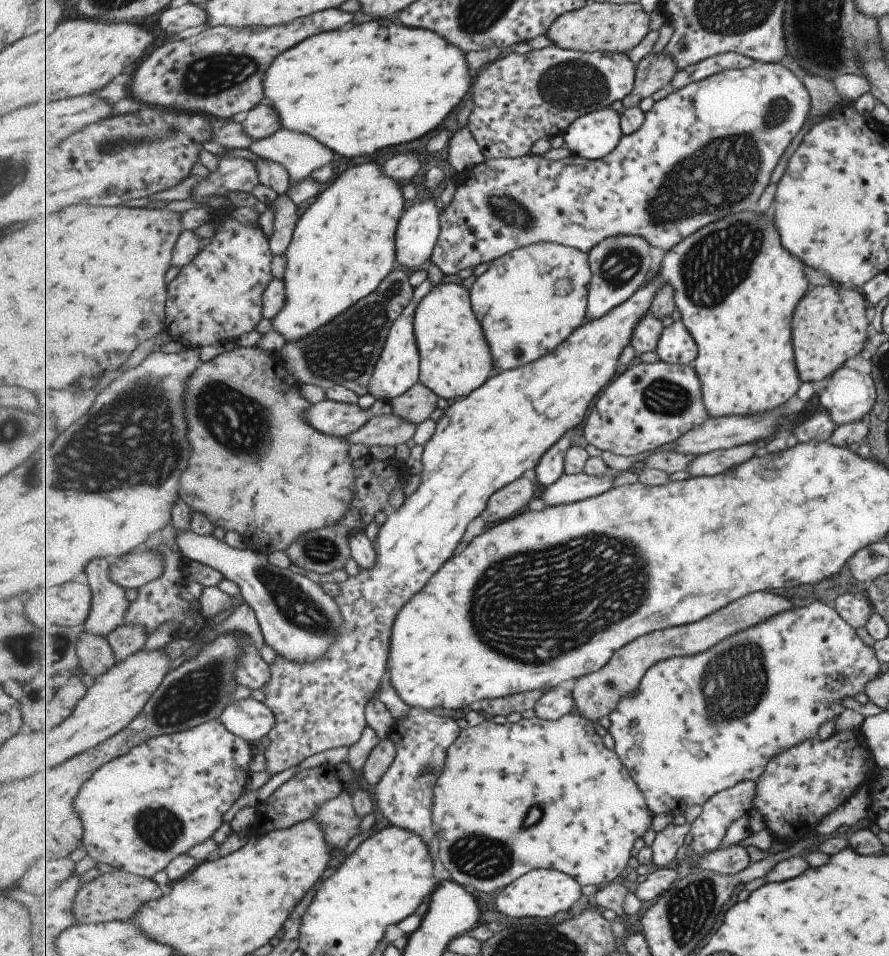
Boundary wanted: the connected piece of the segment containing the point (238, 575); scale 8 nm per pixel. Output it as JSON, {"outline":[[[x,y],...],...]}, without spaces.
{"outline":[[[193,529],[175,531],[176,545],[185,557],[219,570],[225,578],[239,586],[239,595],[255,611],[265,644],[275,651],[277,657],[283,656],[291,662],[299,662],[302,665],[317,664],[319,660],[327,658],[327,652],[331,650],[331,646],[339,636],[337,632],[342,632],[343,614],[338,601],[327,594],[322,585],[313,582],[313,579],[303,574],[269,564],[266,562],[266,554],[260,550],[249,548],[237,550],[225,544],[223,540],[218,542],[215,536],[201,536],[198,532],[193,532]]]}

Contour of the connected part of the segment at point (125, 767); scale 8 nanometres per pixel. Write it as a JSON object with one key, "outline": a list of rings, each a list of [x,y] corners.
{"outline":[[[221,719],[211,720],[205,724],[200,724],[197,728],[186,730],[185,732],[176,732],[175,734],[168,734],[155,737],[147,740],[138,747],[133,748],[129,754],[124,754],[121,758],[112,760],[99,768],[97,772],[86,782],[81,789],[79,796],[75,799],[75,808],[79,810],[79,816],[82,817],[84,826],[84,848],[89,850],[89,854],[101,862],[101,864],[109,864],[117,871],[128,872],[150,878],[157,874],[157,872],[165,871],[170,866],[175,858],[181,855],[187,855],[189,850],[196,844],[200,844],[209,838],[213,838],[213,834],[219,830],[222,824],[222,816],[225,812],[239,800],[239,797],[245,793],[245,784],[251,776],[252,772],[249,770],[249,764],[253,760],[252,742],[245,740],[243,737],[237,736],[234,732],[223,724]]]}

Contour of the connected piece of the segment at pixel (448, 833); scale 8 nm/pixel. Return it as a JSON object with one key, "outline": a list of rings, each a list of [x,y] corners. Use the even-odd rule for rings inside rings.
{"outline":[[[580,714],[561,716],[559,720],[547,720],[537,716],[520,719],[516,723],[495,724],[492,718],[482,723],[467,727],[451,745],[446,767],[439,777],[434,790],[434,822],[439,826],[438,856],[444,868],[450,873],[451,880],[461,886],[472,886],[479,892],[497,892],[514,883],[515,880],[535,869],[557,869],[574,876],[583,886],[599,888],[611,884],[617,876],[623,874],[631,856],[635,856],[635,842],[651,828],[654,813],[649,808],[646,795],[635,782],[625,764],[614,749],[603,744],[603,738],[597,734],[595,724]]]}

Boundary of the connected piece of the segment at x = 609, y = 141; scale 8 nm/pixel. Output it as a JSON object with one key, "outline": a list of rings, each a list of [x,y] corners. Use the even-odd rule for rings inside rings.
{"outline":[[[607,107],[575,120],[563,138],[572,154],[599,160],[619,146],[623,135],[621,115]]]}

